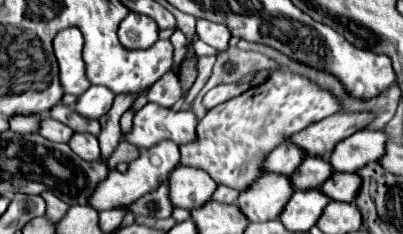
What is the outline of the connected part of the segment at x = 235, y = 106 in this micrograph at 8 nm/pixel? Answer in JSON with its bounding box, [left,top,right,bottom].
[180,70,342,192]

